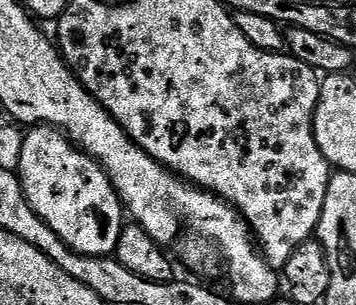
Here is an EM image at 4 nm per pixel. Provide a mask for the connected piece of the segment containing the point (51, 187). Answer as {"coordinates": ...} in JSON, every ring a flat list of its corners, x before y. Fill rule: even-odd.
{"coordinates":[[35,133,25,145,23,168,17,182,33,213,41,217,66,250,68,247,73,254,80,255,80,260,88,262,118,260,129,230,127,208,111,188,111,182,90,159,83,158,57,135]]}

